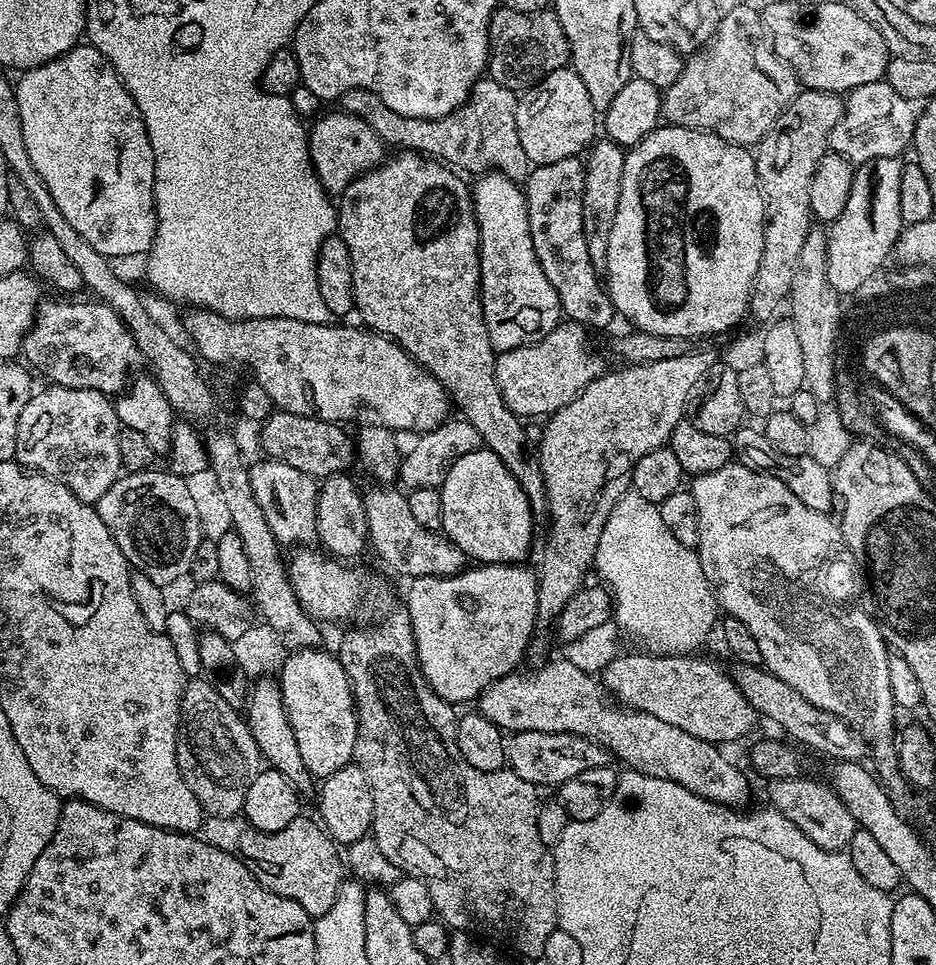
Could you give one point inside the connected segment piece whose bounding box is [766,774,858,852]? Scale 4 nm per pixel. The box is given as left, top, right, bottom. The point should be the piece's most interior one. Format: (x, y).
(813, 806)

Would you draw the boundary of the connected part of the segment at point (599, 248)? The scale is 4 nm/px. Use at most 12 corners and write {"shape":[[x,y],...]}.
{"shape":[[600,138],[583,157],[582,230],[598,270],[622,198],[625,149]]}

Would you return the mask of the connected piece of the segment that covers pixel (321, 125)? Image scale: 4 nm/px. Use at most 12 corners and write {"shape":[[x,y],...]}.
{"shape":[[333,110],[310,124],[308,153],[339,194],[385,159],[362,118]]}

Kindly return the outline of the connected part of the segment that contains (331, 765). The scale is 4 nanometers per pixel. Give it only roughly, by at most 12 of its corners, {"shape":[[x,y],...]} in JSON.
{"shape":[[289,651],[278,683],[313,778],[353,763],[356,704],[339,659]]}

